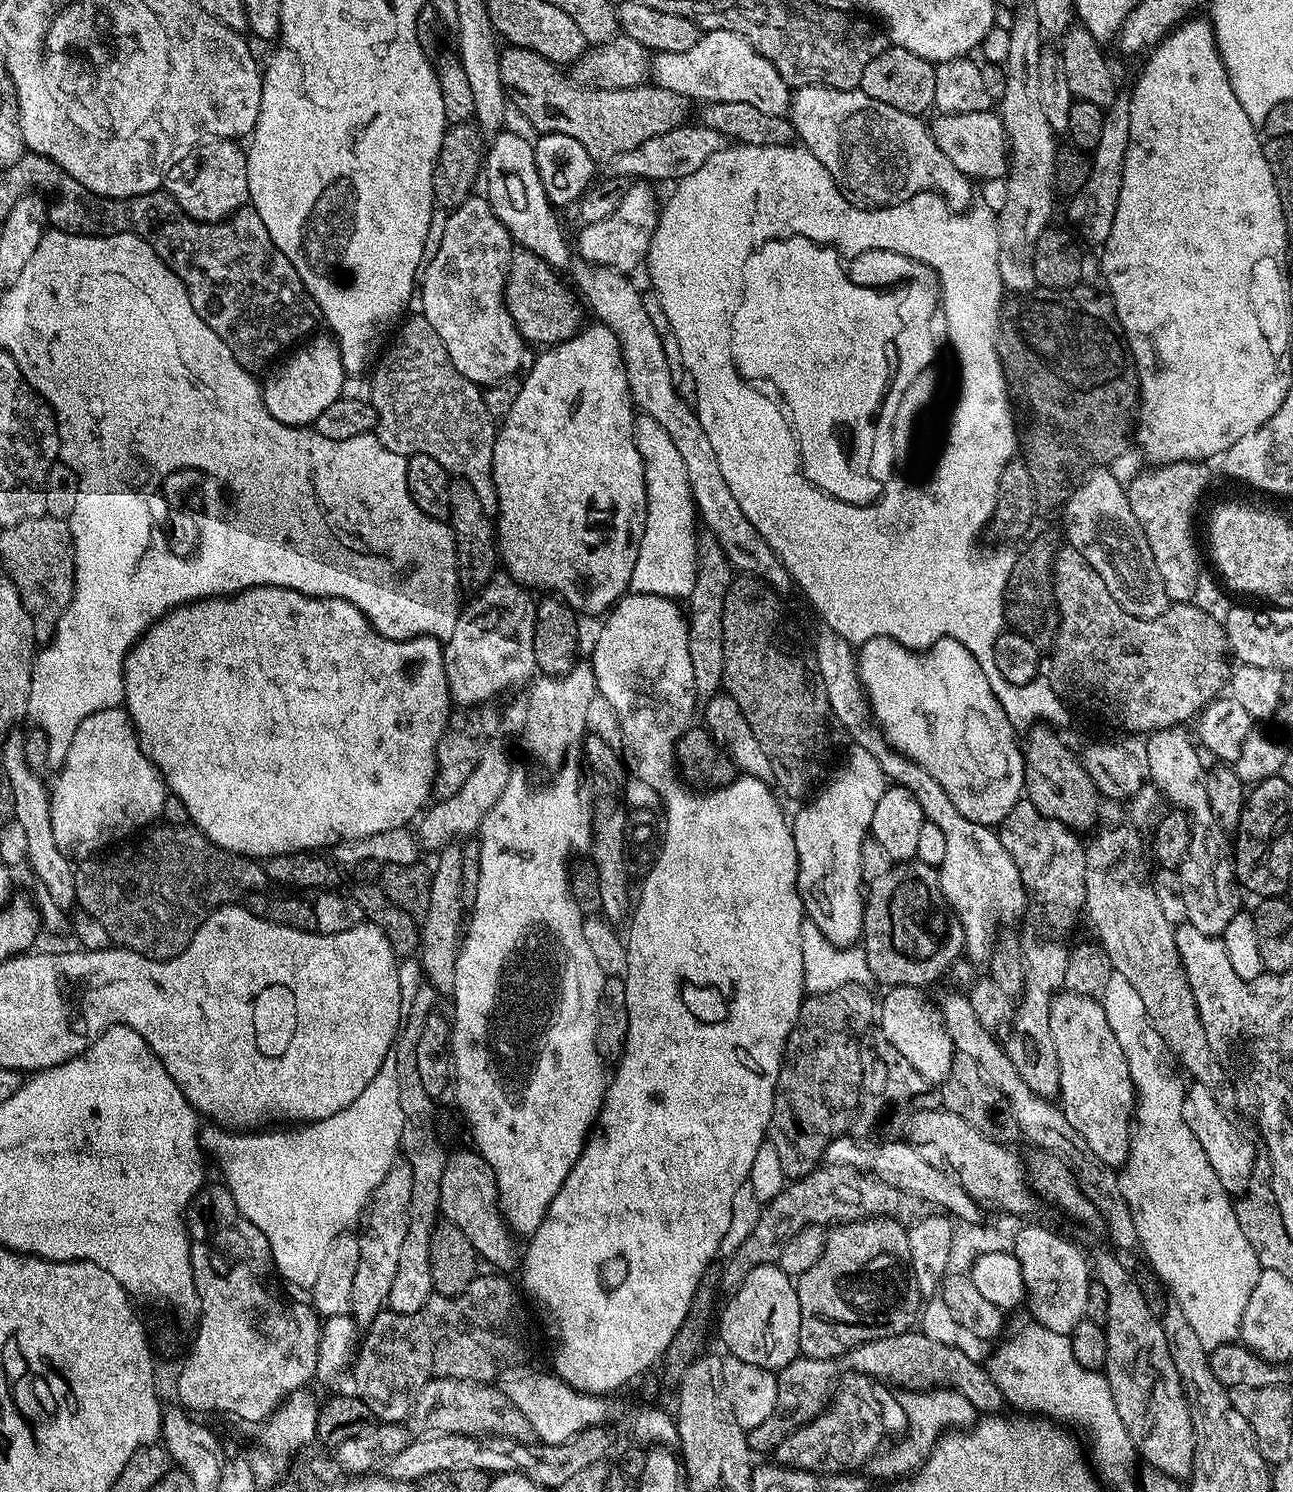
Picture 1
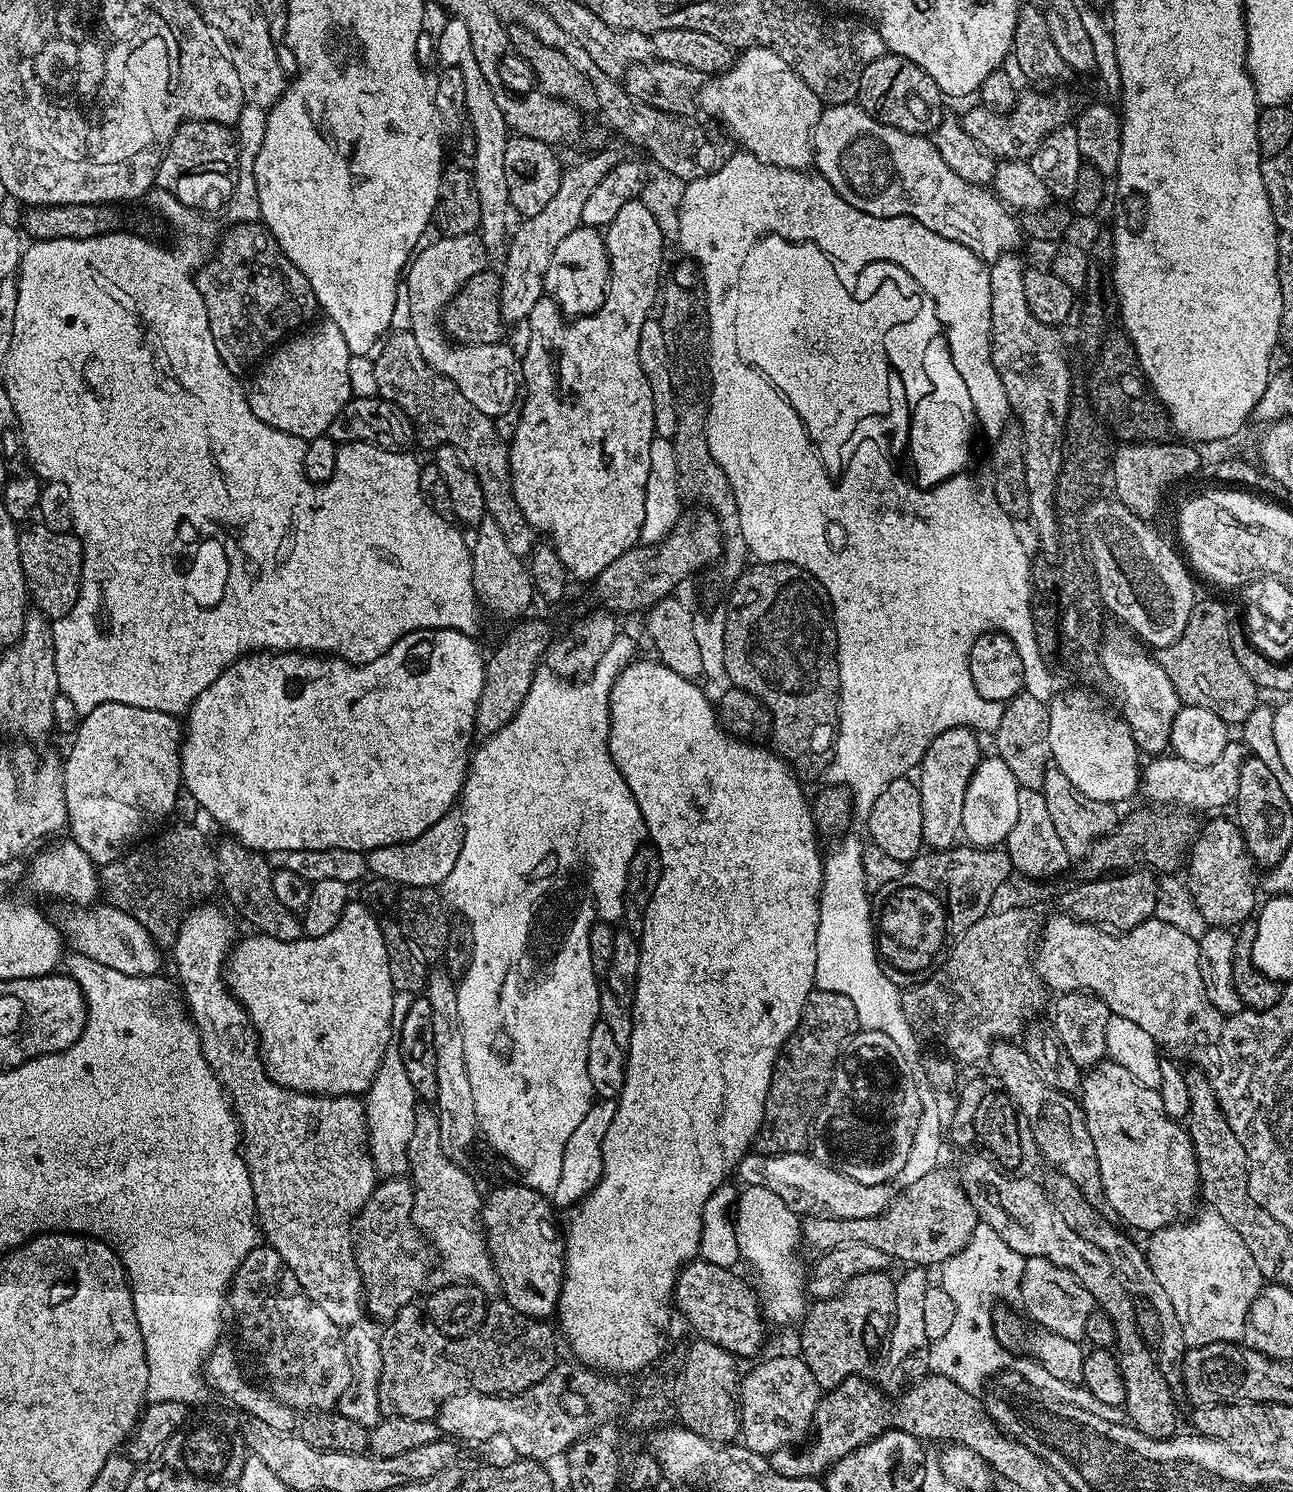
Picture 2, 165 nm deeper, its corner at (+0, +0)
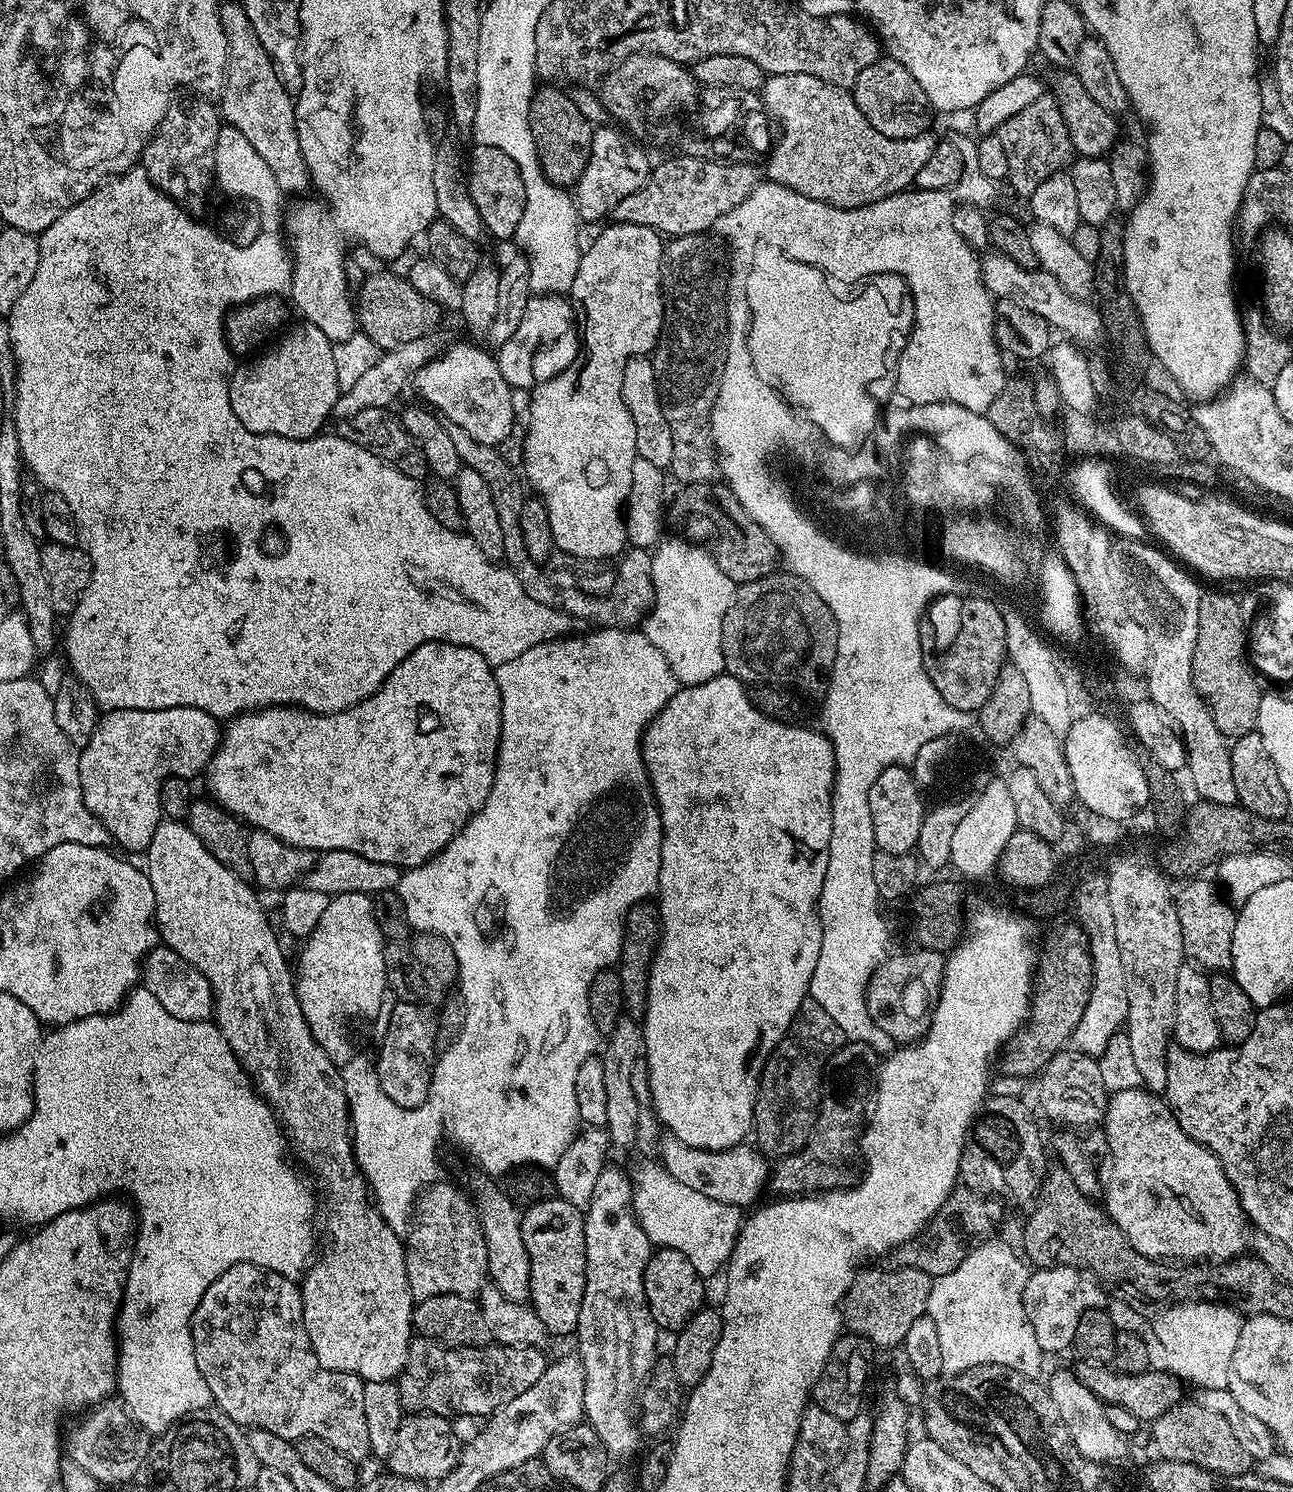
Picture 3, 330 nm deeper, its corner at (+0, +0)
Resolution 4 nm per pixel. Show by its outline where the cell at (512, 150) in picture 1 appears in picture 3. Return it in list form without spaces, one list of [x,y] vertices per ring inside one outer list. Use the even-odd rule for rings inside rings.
[[[609,223],[609,228],[604,228],[596,236],[596,241],[592,245],[583,249],[580,261],[578,262],[578,274],[580,275],[580,296],[574,301],[575,307],[580,308],[584,315],[582,320],[582,351],[578,357],[580,359],[580,374],[558,374],[549,380],[539,381],[531,389],[532,409],[528,412],[528,424],[526,423],[526,435],[524,437],[524,463],[522,465],[523,475],[527,483],[532,488],[535,495],[546,506],[546,514],[550,514],[550,530],[552,537],[559,551],[577,556],[578,558],[590,558],[591,560],[611,561],[612,556],[619,557],[625,551],[628,544],[628,531],[624,525],[626,515],[626,505],[630,494],[630,482],[632,481],[632,471],[634,462],[638,458],[636,450],[636,431],[634,430],[634,418],[624,401],[622,386],[624,385],[624,371],[626,362],[630,362],[632,356],[639,356],[641,353],[648,354],[656,347],[660,341],[660,331],[664,325],[664,292],[660,288],[660,271],[662,270],[662,258],[664,257],[665,241],[661,233],[655,232],[650,226],[638,226],[637,224],[617,224]]]

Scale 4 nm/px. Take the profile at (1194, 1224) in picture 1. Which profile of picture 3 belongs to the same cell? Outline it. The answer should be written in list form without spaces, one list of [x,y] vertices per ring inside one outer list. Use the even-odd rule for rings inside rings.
[[[1207,1300],[1174,1304],[1151,1321],[1152,1332],[1164,1355],[1163,1367],[1183,1381],[1190,1380],[1199,1389],[1228,1387],[1230,1358],[1234,1358],[1234,1346],[1238,1346],[1241,1323],[1241,1313],[1235,1307]]]

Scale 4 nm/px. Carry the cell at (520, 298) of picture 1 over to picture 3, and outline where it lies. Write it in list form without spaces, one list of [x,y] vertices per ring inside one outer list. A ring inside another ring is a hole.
[[[376,272],[366,277],[360,288],[360,297],[355,297],[354,307],[359,331],[365,332],[382,350],[414,338],[433,335],[442,315],[439,304],[418,294],[418,290],[403,275],[395,276],[392,272]]]

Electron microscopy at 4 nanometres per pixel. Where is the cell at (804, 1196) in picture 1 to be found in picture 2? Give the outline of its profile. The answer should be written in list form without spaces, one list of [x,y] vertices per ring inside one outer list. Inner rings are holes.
[[[937,1168],[901,1191],[874,1218],[823,1220],[821,1216],[807,1217],[802,1224],[802,1240],[815,1250],[827,1250],[842,1242],[866,1242],[866,1246],[875,1246],[893,1261],[905,1260],[903,1263],[908,1266],[940,1266],[967,1246],[977,1221],[977,1210],[959,1179],[944,1168]]]

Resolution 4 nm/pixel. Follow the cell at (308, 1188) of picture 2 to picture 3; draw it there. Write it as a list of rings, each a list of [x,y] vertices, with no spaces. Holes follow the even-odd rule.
[[[167,818],[161,819],[154,830],[154,838],[150,838],[150,846],[146,850],[147,856],[148,865],[146,865],[146,871],[150,878],[150,886],[154,890],[154,902],[156,903],[154,924],[158,929],[158,936],[162,941],[163,947],[174,950],[179,956],[186,958],[186,962],[190,962],[190,966],[194,966],[210,982],[212,1003],[214,1005],[214,1022],[218,1026],[218,1030],[226,1038],[226,1042],[230,1042],[230,1048],[234,1050],[234,1054],[240,1059],[240,1065],[247,1072],[248,1079],[252,1081],[256,1091],[260,1093],[260,1097],[275,1112],[281,1128],[284,1129],[287,1143],[290,1145],[295,1159],[297,1161],[300,1159],[316,1175],[316,1180],[320,1183],[321,1189],[319,1188],[319,1191],[322,1193],[323,1207],[324,1204],[328,1207],[325,1212],[324,1209],[322,1212],[322,1220],[324,1216],[324,1232],[322,1228],[322,1236],[323,1239],[324,1236],[328,1239],[325,1244],[324,1241],[322,1244],[324,1256],[317,1255],[315,1257],[314,1263],[307,1272],[303,1273],[302,1283],[299,1285],[302,1310],[304,1311],[304,1325],[306,1326],[306,1334],[310,1338],[310,1346],[314,1350],[318,1362],[326,1370],[349,1372],[360,1377],[365,1382],[369,1380],[374,1382],[382,1382],[383,1380],[395,1381],[399,1377],[400,1371],[404,1369],[404,1363],[408,1357],[408,1348],[412,1345],[414,1339],[412,1326],[414,1301],[408,1275],[406,1274],[406,1262],[404,1261],[406,1244],[396,1231],[380,1217],[380,1211],[376,1209],[375,1203],[370,1199],[368,1181],[361,1174],[360,1167],[356,1164],[356,1155],[352,1152],[350,1109],[348,1099],[344,1093],[344,1077],[341,1069],[333,1064],[332,1059],[326,1054],[326,1050],[322,1050],[322,1046],[318,1046],[318,1042],[314,1038],[306,1018],[299,1013],[300,1003],[296,997],[294,972],[290,967],[289,957],[285,956],[283,950],[278,946],[277,929],[275,927],[272,928],[271,922],[268,921],[268,916],[264,913],[264,908],[260,905],[259,898],[256,897],[257,889],[247,880],[248,885],[239,876],[241,873],[237,869],[228,868],[222,862],[218,862],[218,858],[214,858],[214,854],[210,854],[210,850],[206,850],[204,843],[188,829],[187,823]]]

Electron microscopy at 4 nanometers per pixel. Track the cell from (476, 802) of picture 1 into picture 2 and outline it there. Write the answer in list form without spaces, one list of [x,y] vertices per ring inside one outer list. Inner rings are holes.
[[[459,815],[444,816],[430,830],[406,844],[391,844],[385,848],[374,848],[367,853],[368,872],[373,877],[389,880],[404,888],[436,888],[454,870],[454,862],[464,845],[464,822]]]

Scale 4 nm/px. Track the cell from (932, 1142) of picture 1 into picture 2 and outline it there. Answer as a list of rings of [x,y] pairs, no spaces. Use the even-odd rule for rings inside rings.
[[[980,1156],[966,1161],[964,1169],[958,1172],[958,1179],[976,1208],[979,1219],[992,1226],[1002,1241],[1022,1257],[1046,1258],[1054,1262],[1054,1266],[1068,1268],[1070,1274],[1074,1274],[1074,1278],[1078,1278],[1078,1282],[1090,1290],[1093,1305],[1106,1313],[1110,1322],[1114,1322],[1114,1348],[1118,1353],[1124,1383],[1122,1407],[1127,1412],[1127,1419],[1139,1432],[1150,1438],[1167,1440],[1169,1436],[1177,1435],[1173,1389],[1162,1374],[1157,1353],[1138,1330],[1134,1298],[1126,1286],[1122,1286],[1114,1266],[1110,1266],[1110,1258],[1106,1258],[1106,1254],[1102,1254],[1094,1242],[1082,1238],[1082,1234],[1078,1234],[1066,1222],[1066,1218],[1058,1214],[1056,1204],[1043,1183],[1039,1184],[1035,1178],[1001,1171],[991,1159]]]

